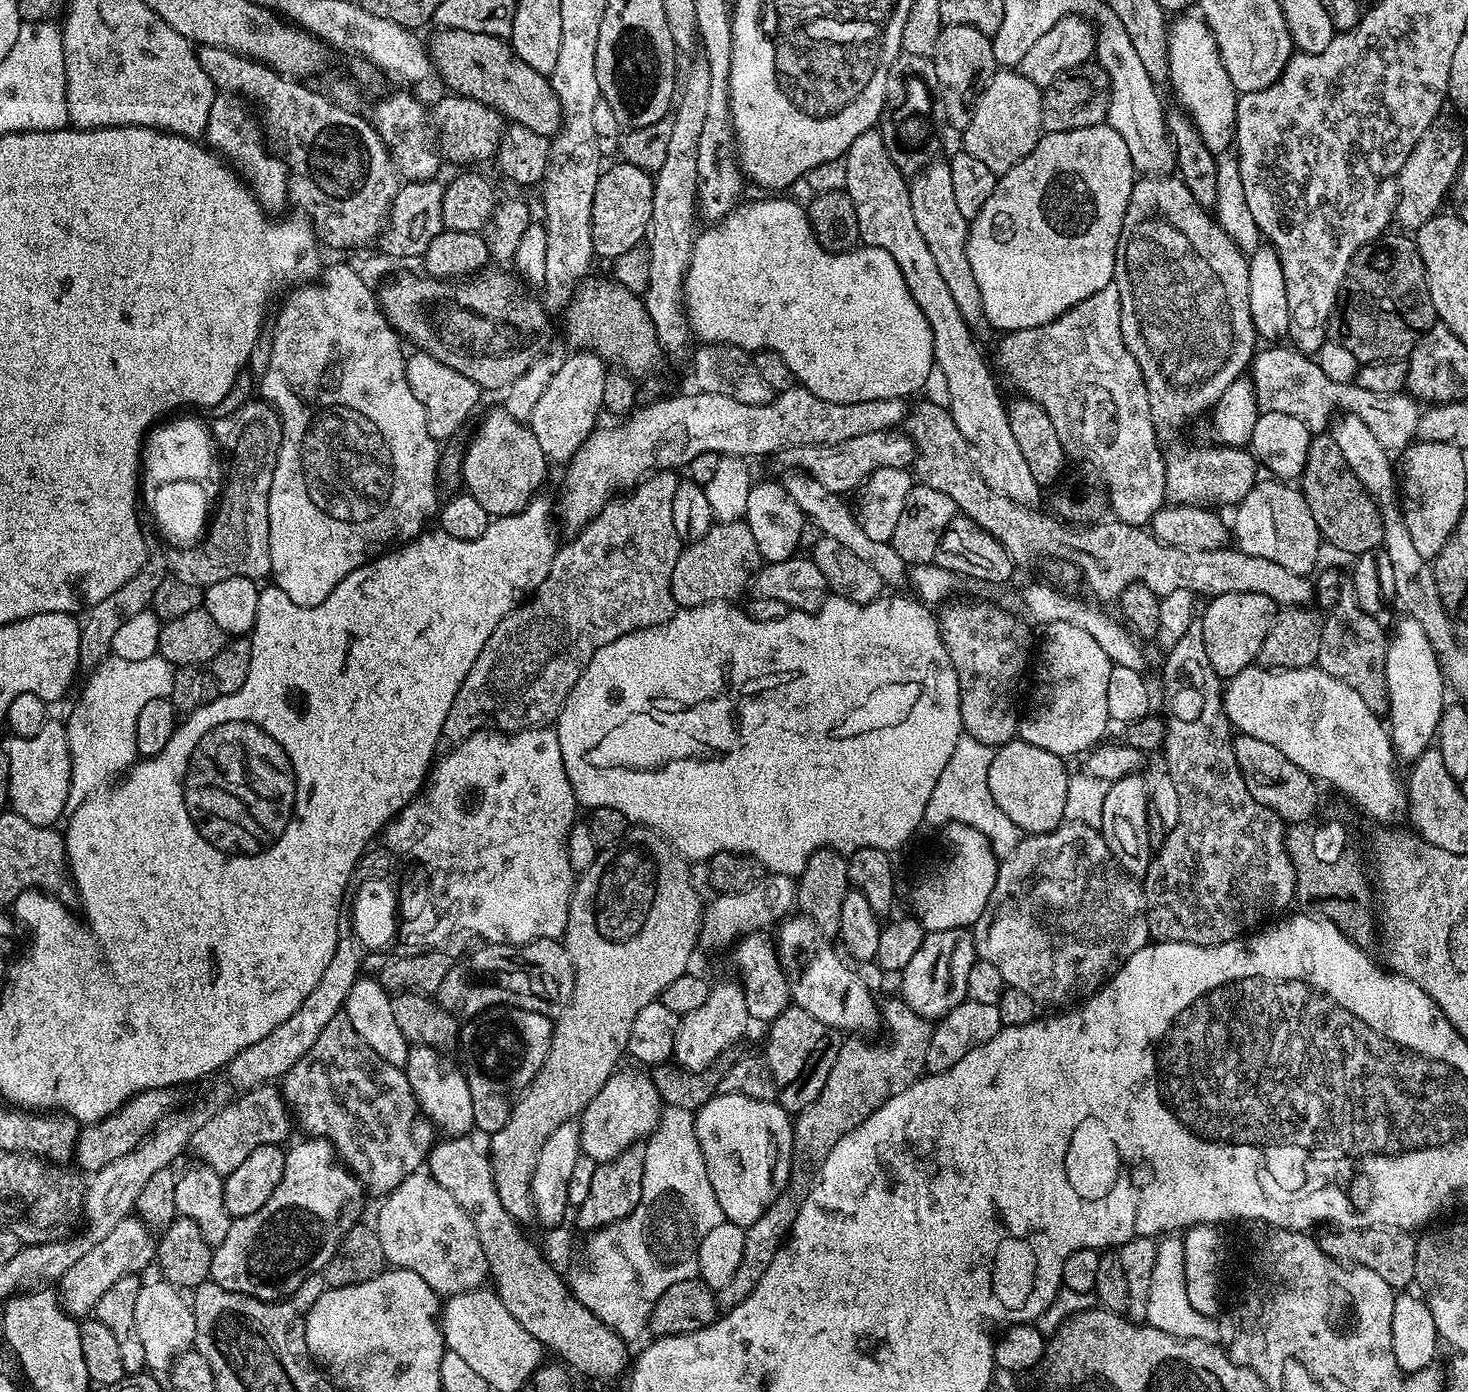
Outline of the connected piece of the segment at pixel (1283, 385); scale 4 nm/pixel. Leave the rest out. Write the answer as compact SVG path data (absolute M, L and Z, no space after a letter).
M1268 346L1265 352L1257 351L1250 365L1252 391L1263 411L1290 414L1290 418L1301 420L1309 432L1320 434L1329 427L1334 413L1339 410L1354 418L1362 418L1389 454L1403 453L1417 439L1422 411L1421 405L1411 395L1404 392L1374 394L1371 390L1362 390L1362 386L1354 382L1339 384L1312 361L1315 359L1311 355L1298 352L1292 346L1276 347L1280 346Z

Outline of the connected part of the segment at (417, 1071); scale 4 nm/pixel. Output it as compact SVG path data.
M418 1044L408 1049L408 1057L403 1069L414 1090L418 1106L426 1114L437 1133L445 1137L468 1136L475 1129L474 1105L470 1099L470 1086L466 1082L461 1065L447 1060L445 1053L428 1044Z

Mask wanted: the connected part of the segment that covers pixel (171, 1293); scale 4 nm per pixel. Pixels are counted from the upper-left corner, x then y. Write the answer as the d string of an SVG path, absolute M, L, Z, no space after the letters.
M155 1279L149 1284L148 1281L141 1283L138 1303L134 1306L134 1326L138 1326L138 1335L146 1353L147 1367L153 1373L161 1374L160 1372L167 1373L174 1361L195 1345L196 1327L192 1306L185 1293L168 1280Z

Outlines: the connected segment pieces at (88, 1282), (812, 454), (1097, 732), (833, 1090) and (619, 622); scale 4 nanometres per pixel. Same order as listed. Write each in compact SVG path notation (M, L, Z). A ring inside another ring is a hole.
M135 1215L118 1222L118 1226L114 1226L114 1230L94 1246L94 1250L86 1250L86 1254L82 1254L82 1258L78 1258L78 1262L74 1262L74 1266L70 1266L58 1281L58 1295L64 1311L77 1318L87 1317L95 1309L98 1298L102 1298L118 1278L135 1276L143 1273L143 1268L153 1267L157 1243L152 1229Z
M900 430L858 434L858 438L846 438L846 442L837 444L813 444L795 449L794 456L803 471L810 474L826 490L841 494L856 490L876 468L900 467L907 469L915 461L917 450L912 440Z
M1054 622L1045 625L1043 632L1038 656L1040 652L1044 664L1036 668L1036 693L1032 696L1032 709L1021 715L1019 739L1030 742L1030 746L1042 746L1042 750L1050 750L1050 754L1061 758L1087 753L1105 739L1104 731L1110 727L1106 690L1112 660L1106 650L1078 626Z
M903 998L883 1001L880 1004L880 1015L882 1028L888 1031L888 1040L880 1040L875 1044L874 1041L868 1040L872 1038L845 1039L838 1050L838 1058L834 1062L834 1066L830 1066L830 1075L826 1077L826 1086L822 1086L822 1094L818 1094L818 1098L814 1098L814 1102L810 1102L810 1106L795 1113L792 1125L790 1178L786 1182L782 1194L778 1194L778 1198L774 1198L774 1202L766 1210L766 1214L762 1214L762 1218L758 1218L758 1222L754 1222L746 1229L742 1262L738 1262L738 1270L734 1272L734 1278L730 1278L730 1282L716 1292L716 1302L721 1309L727 1310L738 1306L743 1300L750 1298L750 1294L758 1286L758 1282L762 1282L762 1274L766 1274L766 1270L770 1270L770 1262L774 1262L774 1254L778 1254L784 1241L791 1236L794 1222L798 1222L798 1213L802 1211L802 1206L806 1206L806 1198L810 1198L816 1185L816 1178L822 1170L822 1162L826 1162L830 1150L834 1150L834 1146L838 1146L841 1138L846 1138L846 1134L850 1134L850 1130L854 1130L854 1126L866 1122L866 1118L870 1118L870 1114L874 1114L874 1110L878 1110L886 1102L890 1102L890 1098L894 1098L894 1094L902 1094L902 1090L906 1090L906 1086L919 1080L925 1071L926 1050L930 1050L933 1021L929 1017L916 1013Z
M653 471L629 491L632 492L629 496L617 495L609 500L608 505L583 530L575 533L569 539L572 540L569 544L561 543L557 547L554 562L550 562L550 574L546 574L544 581L536 587L535 592L531 596L517 604L515 610L509 616L502 618L502 622L498 622L498 630L494 630L494 634L490 634L486 646L482 646L482 654L478 654L478 658L474 658L474 662L470 666L470 674L466 674L466 678L454 698L454 706L450 706L450 714L446 714L443 739L449 745L461 744L466 737L487 729L489 725L505 734L521 732L524 728L538 728L551 725L556 717L559 716L562 706L570 694L570 690L574 690L578 678L582 678L590 658L594 658L596 651L626 634L637 632L650 626L658 626L662 622L669 620L676 613L678 605L674 602L674 594L672 593L672 575L674 574L674 562L678 562L678 554L682 547L678 530L674 530L674 490L677 483L678 476L675 471Z

